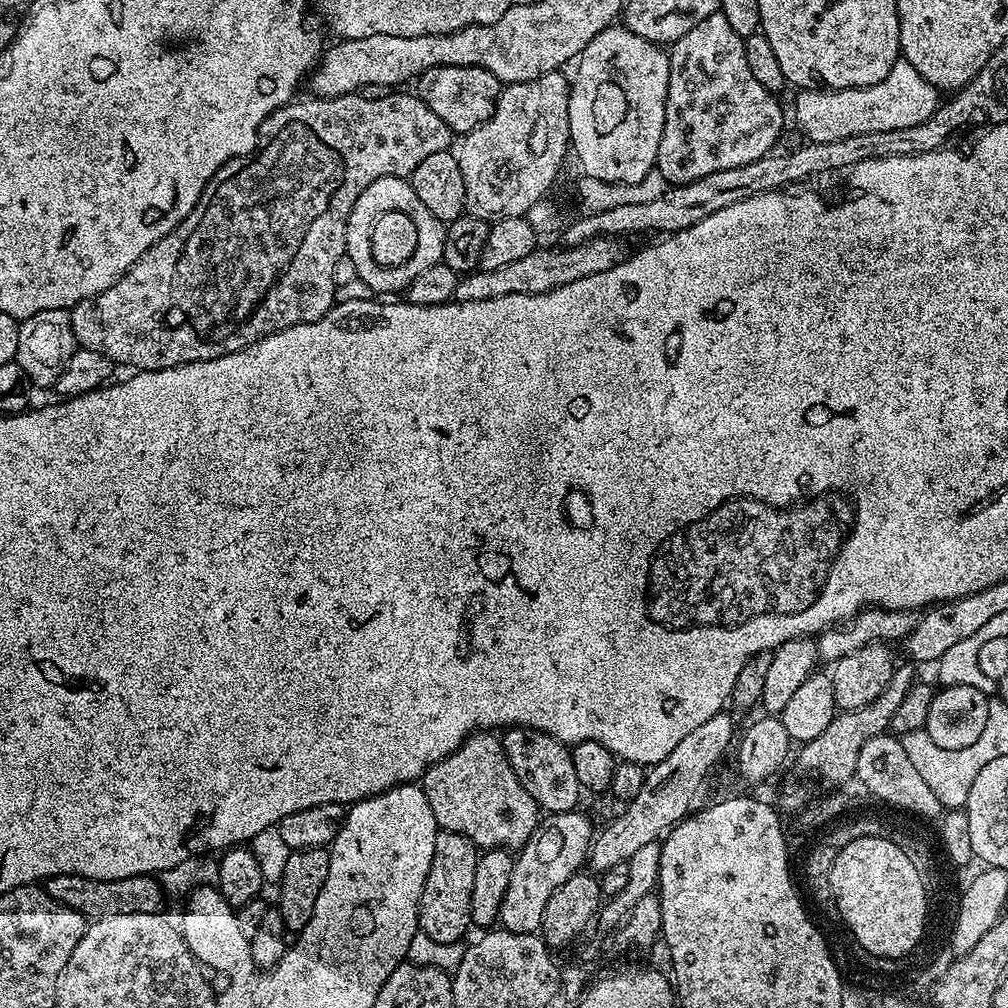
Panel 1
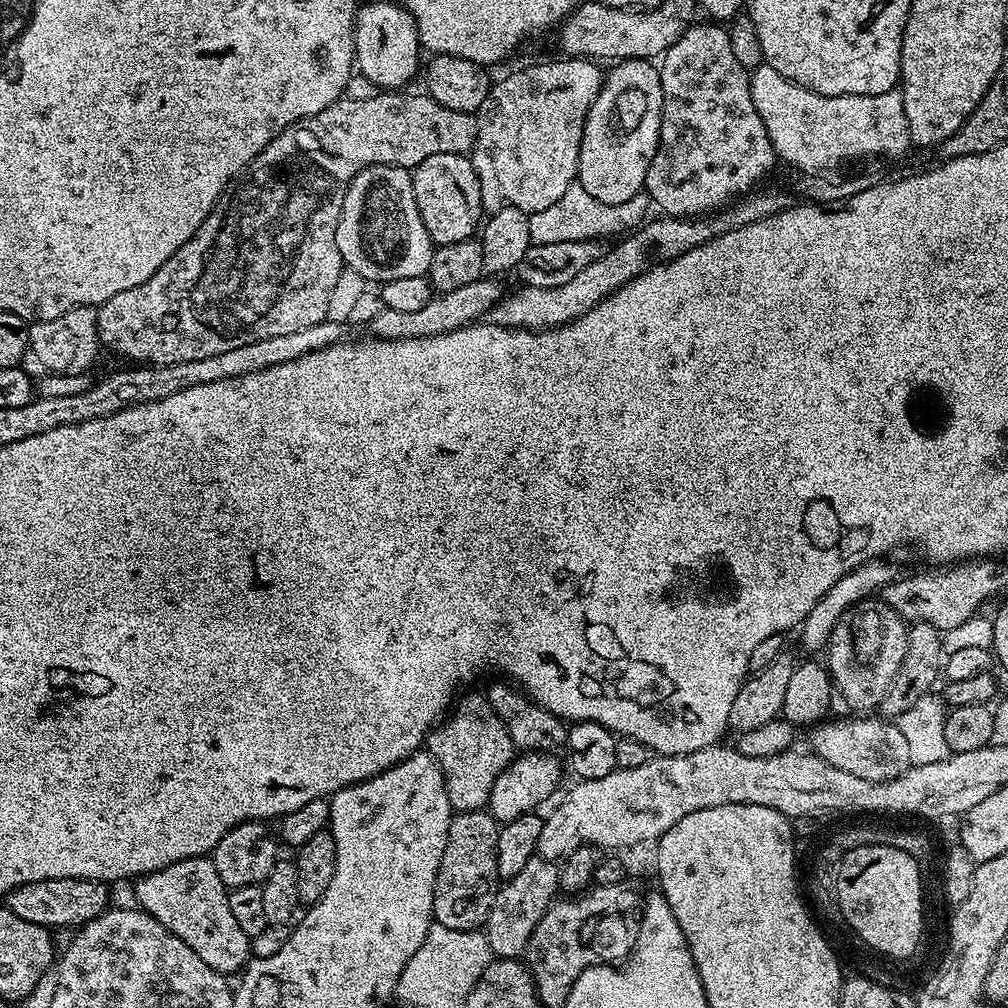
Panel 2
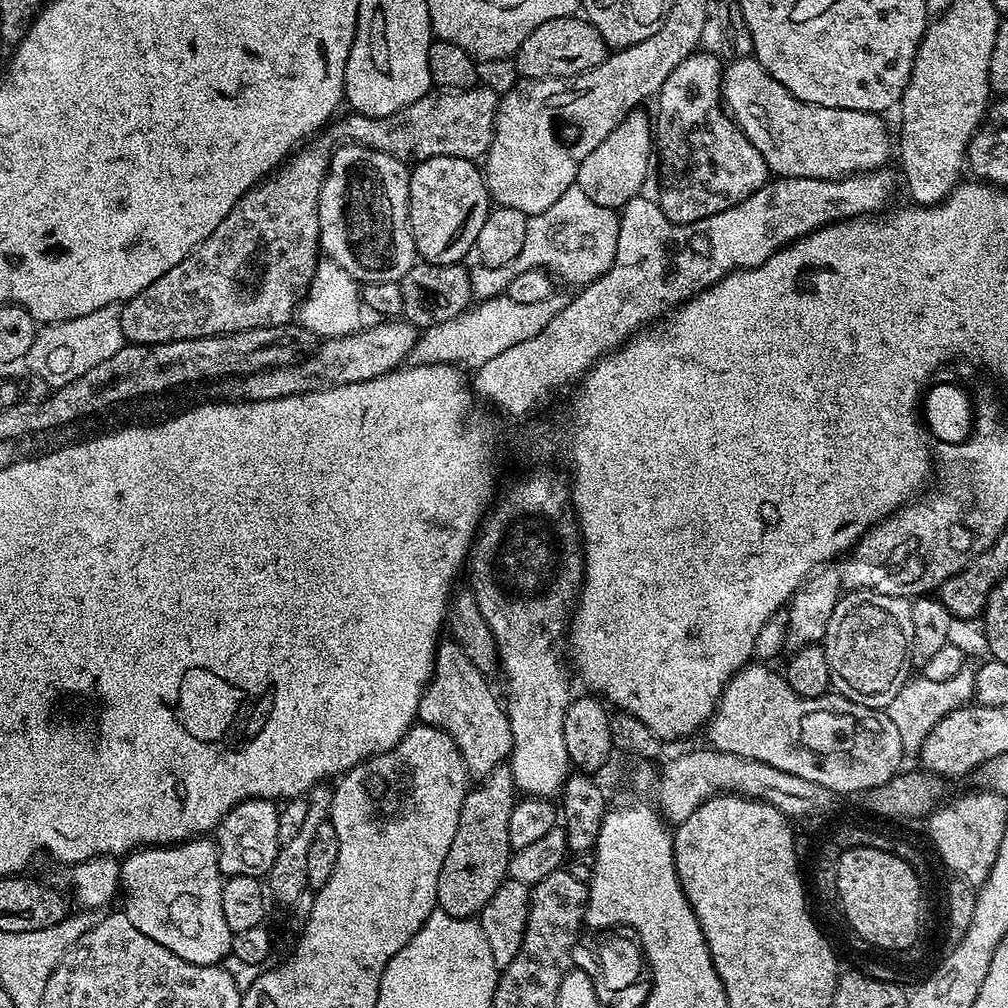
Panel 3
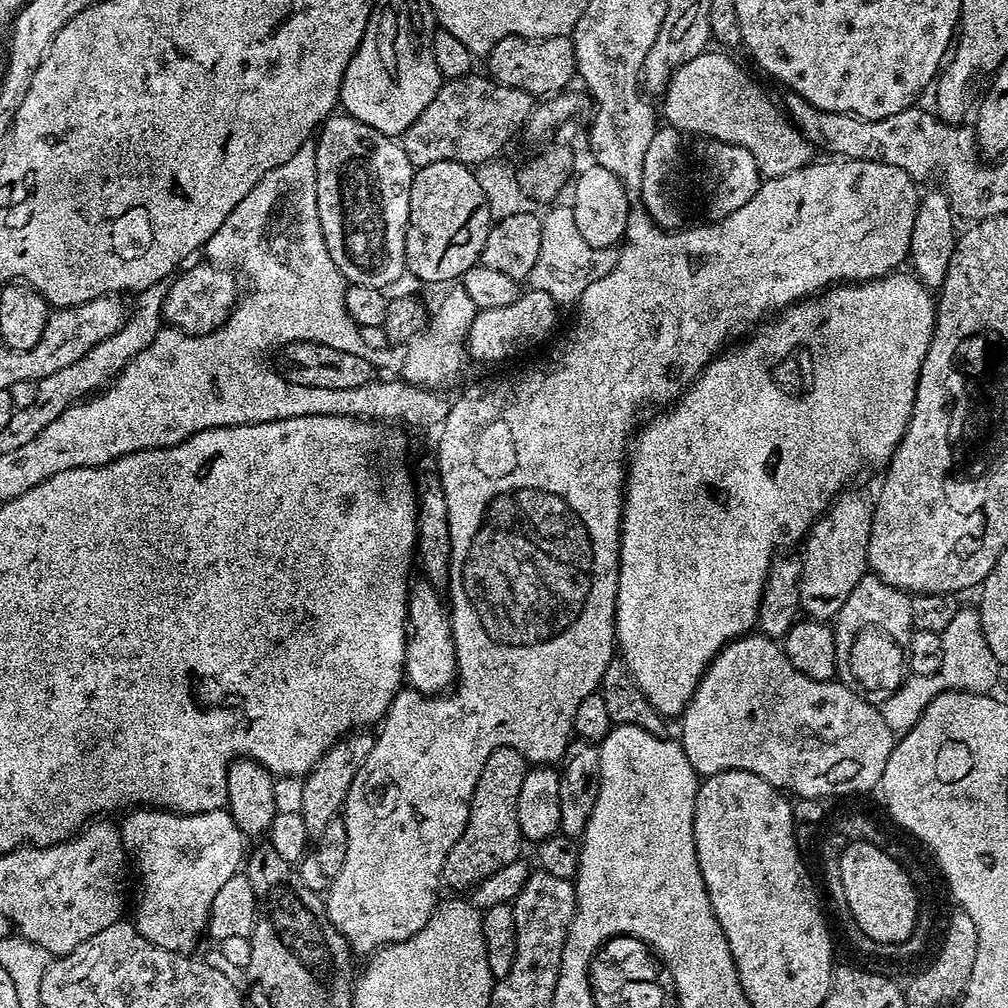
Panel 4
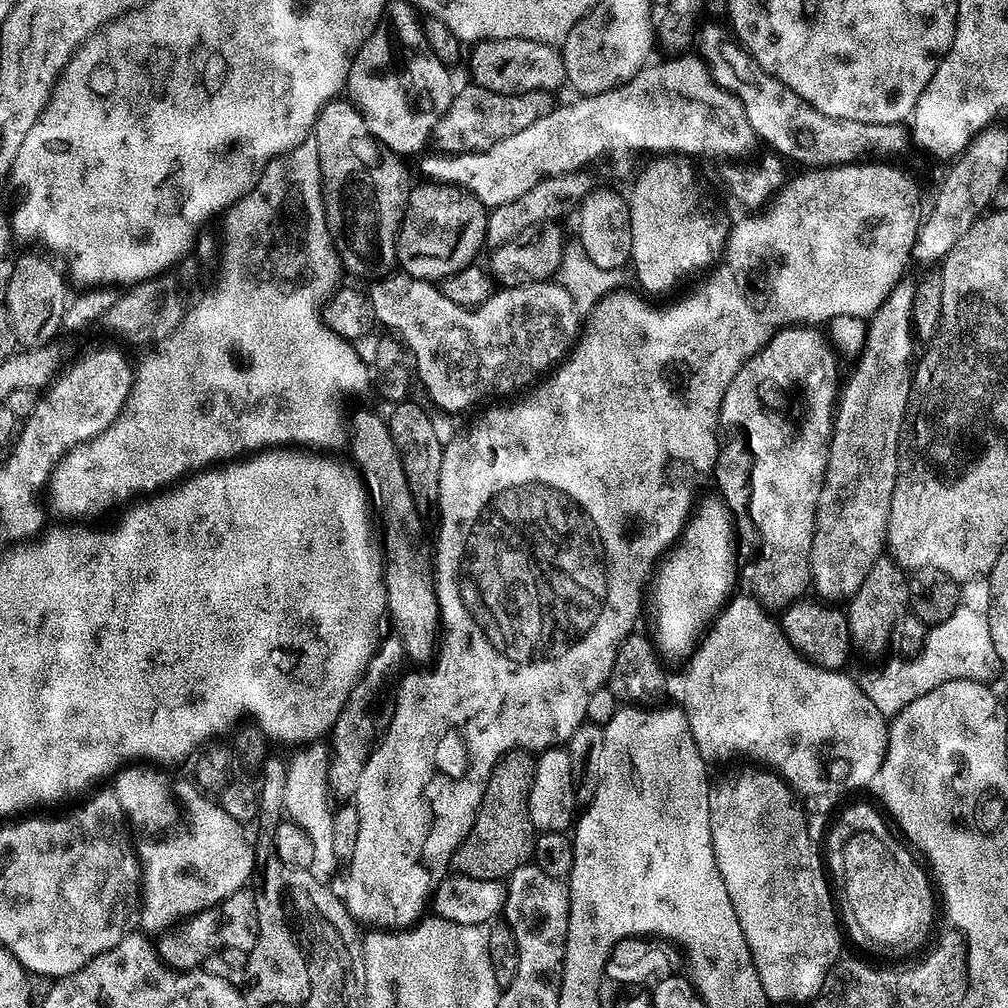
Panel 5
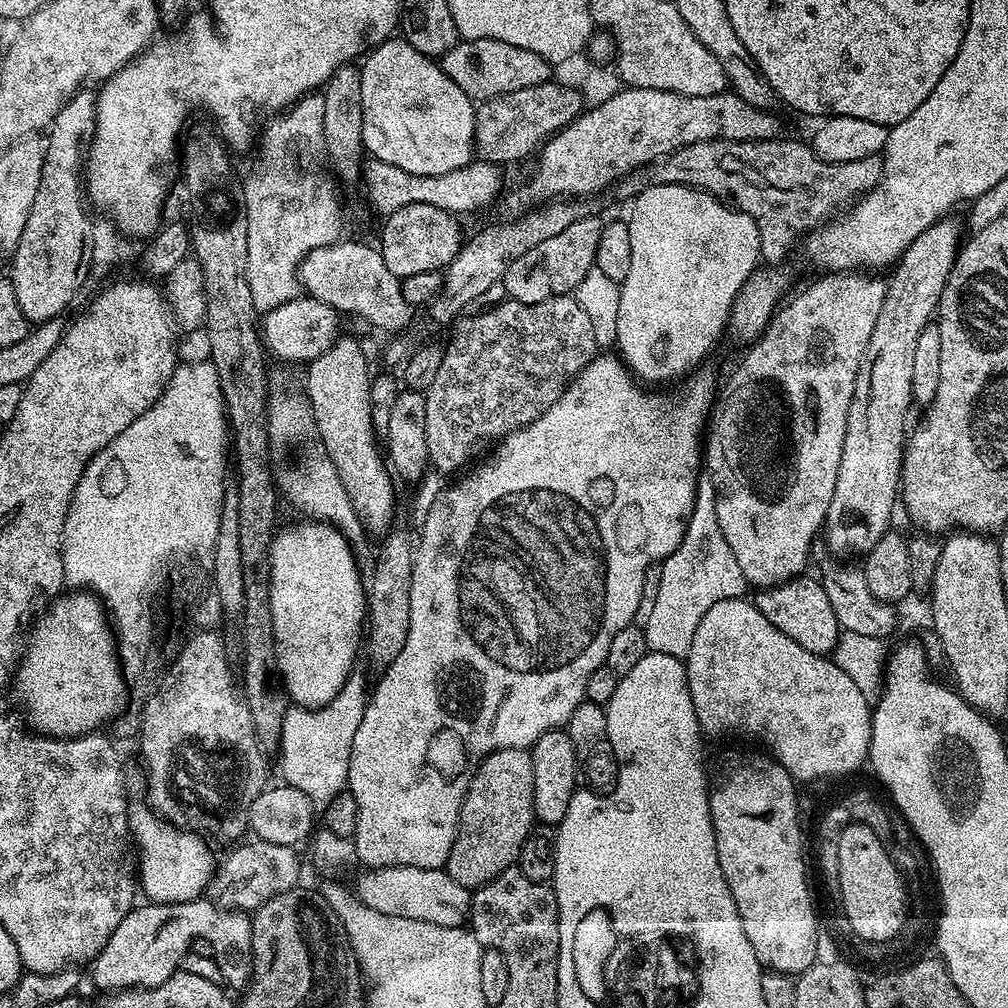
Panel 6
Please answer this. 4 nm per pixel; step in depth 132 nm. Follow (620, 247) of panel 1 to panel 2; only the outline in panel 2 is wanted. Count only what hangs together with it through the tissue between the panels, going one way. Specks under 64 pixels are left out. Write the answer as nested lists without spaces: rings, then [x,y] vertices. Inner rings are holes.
[[[481,278],[470,282],[467,286],[458,286],[458,290],[441,292],[433,295],[422,310],[413,310],[402,314],[399,310],[386,307],[379,309],[380,313],[369,322],[368,328],[377,340],[409,340],[410,338],[426,338],[434,334],[444,334],[450,330],[464,328],[467,324],[479,321],[504,299],[506,289],[496,278]],[[484,315],[484,316],[482,316]]]

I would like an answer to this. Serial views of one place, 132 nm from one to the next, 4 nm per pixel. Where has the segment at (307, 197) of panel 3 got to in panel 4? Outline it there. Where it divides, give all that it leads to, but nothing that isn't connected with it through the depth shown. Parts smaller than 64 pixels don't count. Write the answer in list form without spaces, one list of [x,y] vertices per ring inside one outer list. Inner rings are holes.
[[[193,263],[188,266],[193,266],[193,268],[185,267],[168,284],[168,293],[164,299],[164,307],[162,309],[163,319],[171,327],[191,336],[205,336],[205,334],[212,332],[215,328],[224,327],[224,323],[228,321],[228,316],[231,315],[233,308],[238,303],[238,291],[236,292],[237,277],[235,275],[232,277],[224,269],[227,267],[221,266],[219,263],[203,263]]]

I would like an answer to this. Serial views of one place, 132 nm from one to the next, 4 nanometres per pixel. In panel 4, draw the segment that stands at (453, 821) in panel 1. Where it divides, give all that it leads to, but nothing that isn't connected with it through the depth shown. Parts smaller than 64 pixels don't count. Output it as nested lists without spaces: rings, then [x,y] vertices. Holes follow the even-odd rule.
[[[417,580],[417,584],[415,581],[408,590],[408,641],[404,647],[404,679],[407,687],[415,692],[420,692],[423,696],[438,696],[447,693],[456,678],[456,647],[452,641],[452,622],[441,593],[427,580]]]

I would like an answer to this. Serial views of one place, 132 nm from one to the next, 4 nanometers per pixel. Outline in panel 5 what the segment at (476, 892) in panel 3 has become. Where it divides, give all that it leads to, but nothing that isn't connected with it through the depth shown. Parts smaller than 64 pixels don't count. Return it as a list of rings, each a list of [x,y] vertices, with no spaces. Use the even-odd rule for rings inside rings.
[[[513,748],[492,767],[486,782],[486,790],[482,794],[482,802],[476,808],[476,817],[471,830],[468,831],[468,837],[464,839],[463,844],[457,846],[456,853],[452,856],[451,867],[459,875],[503,881],[511,872],[518,870],[518,866],[531,861],[534,829],[528,820],[528,799],[535,769],[536,761],[533,753],[522,748]]]

